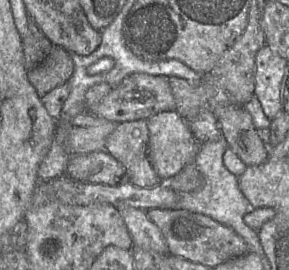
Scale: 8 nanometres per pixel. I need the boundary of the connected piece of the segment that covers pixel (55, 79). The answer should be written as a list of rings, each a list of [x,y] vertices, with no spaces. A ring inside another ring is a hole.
[[[54,45],[45,60],[27,71],[30,83],[40,97],[54,88],[67,83],[74,73],[71,55],[62,47]]]

